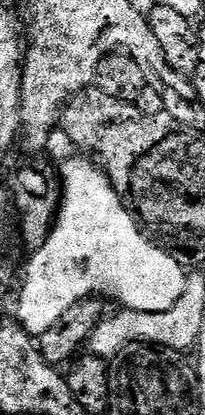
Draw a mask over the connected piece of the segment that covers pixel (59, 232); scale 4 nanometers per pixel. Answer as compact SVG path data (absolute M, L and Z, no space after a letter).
M80 157L84 158L68 158L64 162L62 197L55 223L46 244L34 251L29 262L27 259L22 274L24 287L20 290L18 319L33 336L46 332L74 304L86 298L113 298L124 305L121 307L125 311L153 314L174 308L184 291L186 270L165 247L144 233L103 169L91 157Z

